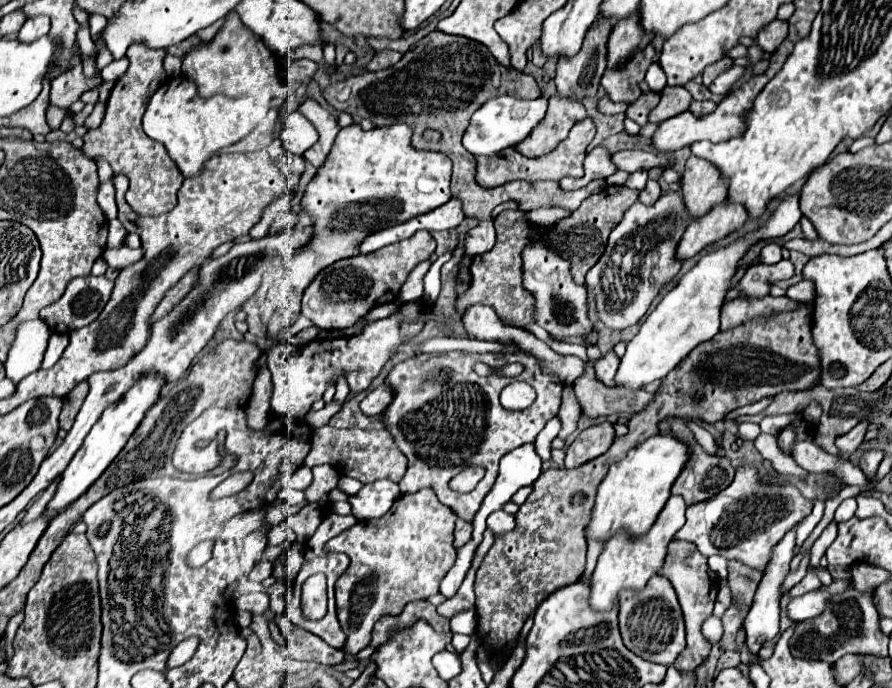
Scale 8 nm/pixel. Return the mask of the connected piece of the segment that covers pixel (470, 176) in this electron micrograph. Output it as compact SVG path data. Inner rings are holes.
M432 31L424 39L420 39L410 51L392 67L374 71L374 73L362 73L348 77L346 81L328 85L322 89L324 99L336 109L336 111L346 111L352 117L362 117L370 119L376 127L392 125L392 123L406 123L412 127L414 135L414 147L416 149L426 149L426 151L440 151L444 153L454 169L452 169L452 195L462 199L464 203L464 213L466 217L476 217L482 223L482 233L474 233L474 255L490 251L494 245L482 245L488 243L484 237L486 233L494 235L492 219L490 213L496 205L504 201L516 201L520 211L532 211L538 207L546 205L562 205L572 211L578 209L578 205L598 193L606 183L602 179L592 181L590 185L572 191L572 193L562 193L560 187L552 181L538 181L538 183L522 183L522 181L510 181L502 187L486 189L480 187L474 179L474 155L468 153L462 147L462 135L468 127L468 121L472 113L482 107L488 99L498 97L498 95L514 95L514 97L524 97L524 99L534 99L540 97L540 87L534 77L524 75L516 69L506 69L500 63L494 61L490 51L482 47L476 41L470 41L466 37L454 37L446 35L442 31ZM426 129L434 129L442 135L438 143L428 143L422 139L422 133Z

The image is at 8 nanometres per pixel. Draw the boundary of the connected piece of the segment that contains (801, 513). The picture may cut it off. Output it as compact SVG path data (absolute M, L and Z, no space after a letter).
M744 463L736 469L734 481L710 501L696 503L686 509L686 523L674 539L694 543L704 555L720 555L736 559L750 569L764 571L774 545L812 511L812 501L806 499L794 485L780 481L764 481L758 467Z

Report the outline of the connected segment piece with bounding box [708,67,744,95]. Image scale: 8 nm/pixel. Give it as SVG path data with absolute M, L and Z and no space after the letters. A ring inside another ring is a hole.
M732 67L732 69L720 73L720 75L718 75L710 85L708 85L710 93L720 93L720 95L730 93L732 85L738 81L738 77L740 77L742 73L744 73L744 67Z

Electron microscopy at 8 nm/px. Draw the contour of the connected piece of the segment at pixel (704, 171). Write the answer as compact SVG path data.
M690 155L686 161L686 171L682 177L682 195L684 203L694 217L700 217L710 211L716 203L722 203L728 195L728 179L710 163L696 155Z

